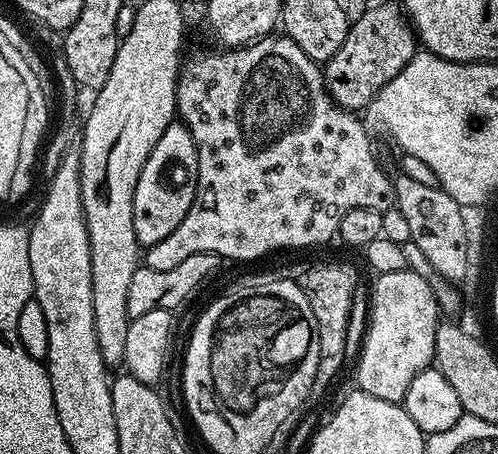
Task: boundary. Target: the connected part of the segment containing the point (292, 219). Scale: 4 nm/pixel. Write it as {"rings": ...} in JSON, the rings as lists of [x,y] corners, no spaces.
{"rings":[[[269,36],[246,46],[235,48],[211,48],[205,54],[196,54],[183,63],[180,77],[176,80],[176,113],[179,121],[194,136],[194,144],[198,148],[198,184],[194,204],[190,204],[190,212],[186,212],[186,220],[166,236],[158,244],[145,249],[142,254],[143,265],[158,268],[167,272],[182,264],[189,256],[198,252],[216,254],[221,260],[233,258],[236,262],[252,262],[255,258],[264,258],[275,250],[300,250],[303,246],[320,246],[323,242],[335,239],[340,232],[342,216],[354,208],[374,208],[381,212],[390,210],[396,204],[396,188],[391,177],[384,175],[384,170],[376,166],[376,158],[372,155],[372,142],[365,123],[353,111],[344,110],[328,94],[324,87],[324,76],[321,67],[294,40],[287,36]]]}

